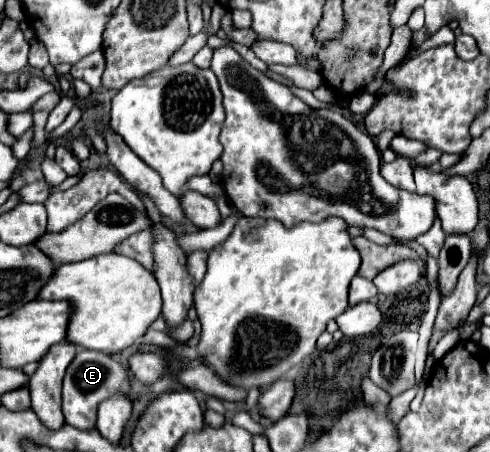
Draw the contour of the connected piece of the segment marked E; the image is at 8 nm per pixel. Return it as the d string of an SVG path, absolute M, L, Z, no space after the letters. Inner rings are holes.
M80 350L72 364L66 370L64 376L64 388L62 388L62 412L64 420L72 424L74 428L94 428L96 424L96 408L102 400L108 396L124 392L126 396L130 394L130 380L128 380L128 370L122 368L116 360L112 360L104 352L94 352L94 350Z

